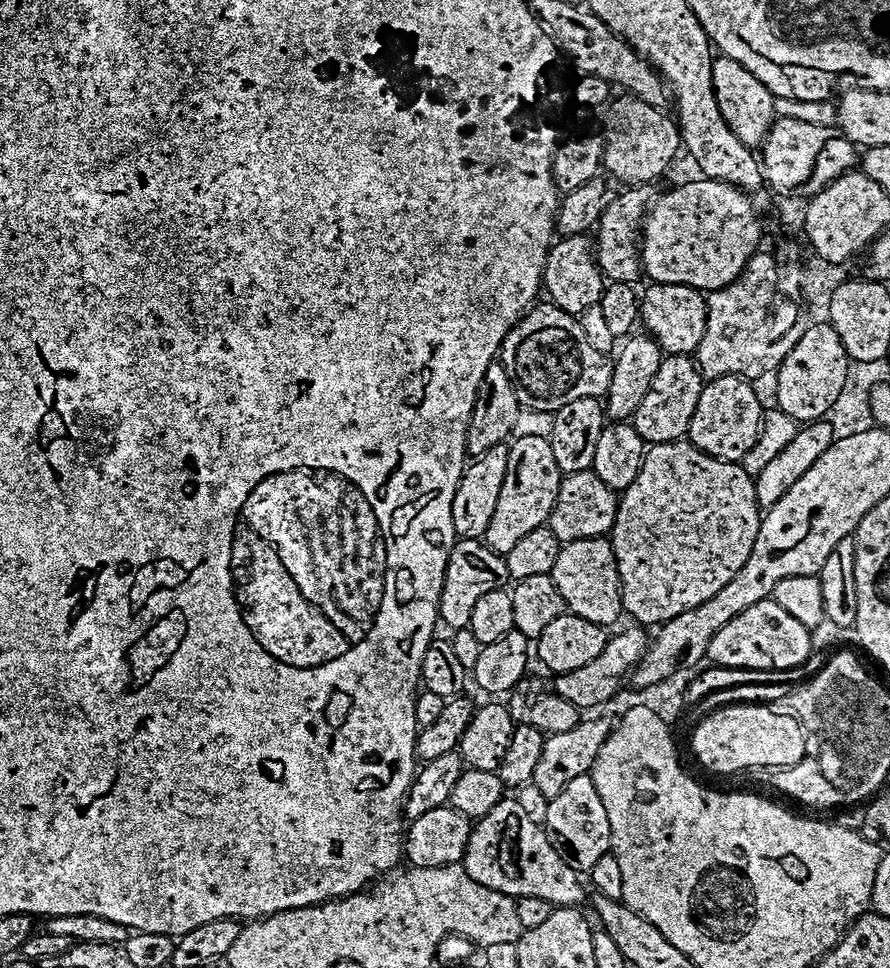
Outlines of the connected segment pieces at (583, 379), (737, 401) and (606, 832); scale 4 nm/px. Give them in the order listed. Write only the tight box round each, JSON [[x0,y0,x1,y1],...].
[[498,302,612,413],[688,376,765,461],[542,775,612,874]]

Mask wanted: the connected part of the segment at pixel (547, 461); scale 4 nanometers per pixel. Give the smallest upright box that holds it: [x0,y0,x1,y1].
[482,435,562,554]

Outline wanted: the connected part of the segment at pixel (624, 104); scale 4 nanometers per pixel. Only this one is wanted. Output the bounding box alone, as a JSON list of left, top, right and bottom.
[602,94,682,186]

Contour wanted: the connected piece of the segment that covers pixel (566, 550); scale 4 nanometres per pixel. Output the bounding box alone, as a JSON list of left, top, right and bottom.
[550,536,622,626]

